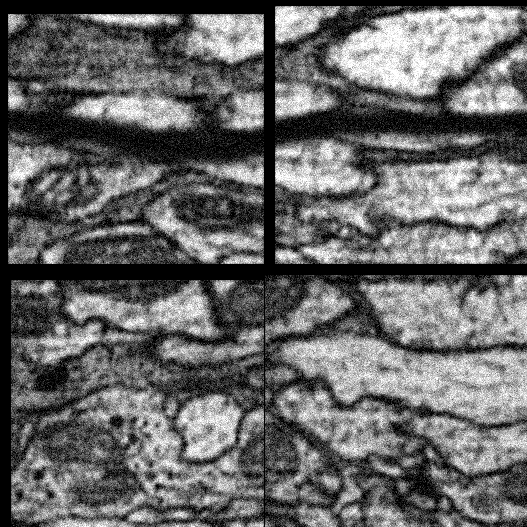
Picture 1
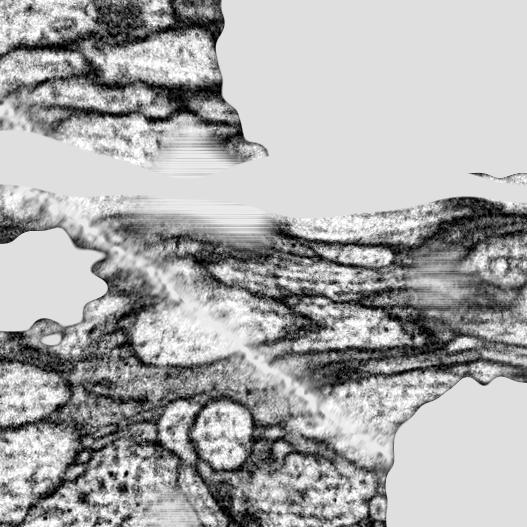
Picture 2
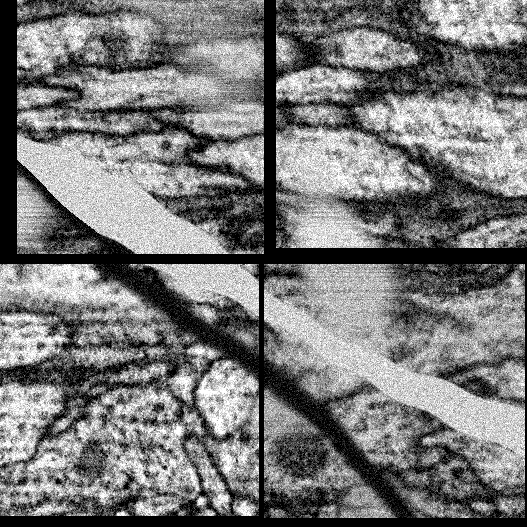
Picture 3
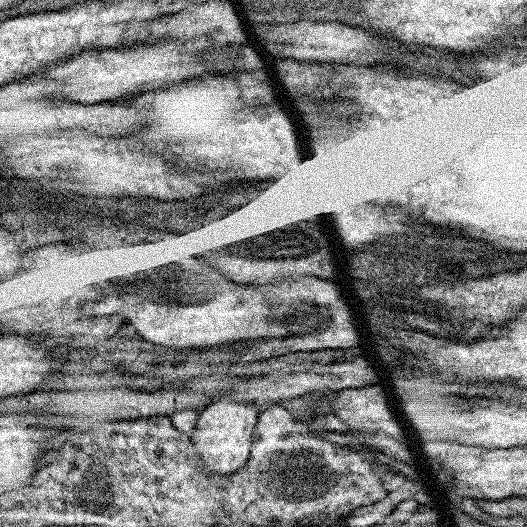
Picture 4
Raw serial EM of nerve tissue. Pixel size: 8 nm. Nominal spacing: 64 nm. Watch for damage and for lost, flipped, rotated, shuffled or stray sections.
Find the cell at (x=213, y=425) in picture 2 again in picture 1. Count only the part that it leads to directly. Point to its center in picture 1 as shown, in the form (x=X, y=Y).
(x=210, y=423)

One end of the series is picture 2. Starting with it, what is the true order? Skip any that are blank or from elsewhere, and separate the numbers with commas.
2, 3, 4, 1

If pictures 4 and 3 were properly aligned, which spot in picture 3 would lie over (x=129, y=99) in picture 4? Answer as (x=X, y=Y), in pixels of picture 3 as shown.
(x=123, y=112)

